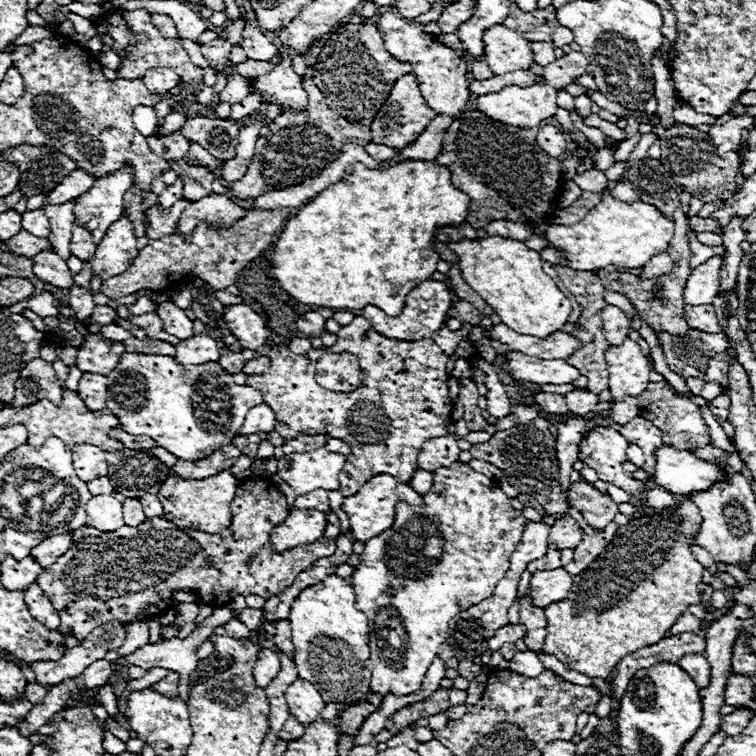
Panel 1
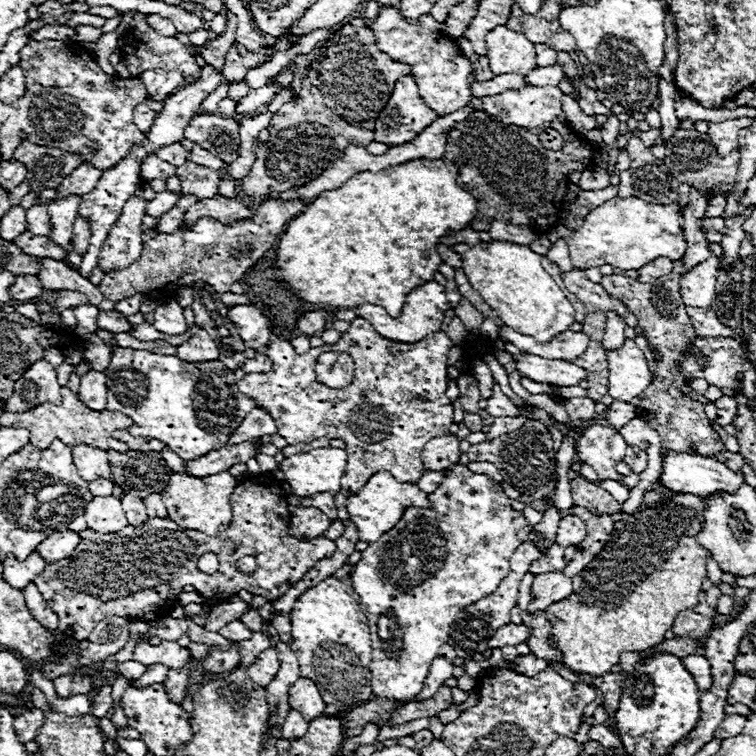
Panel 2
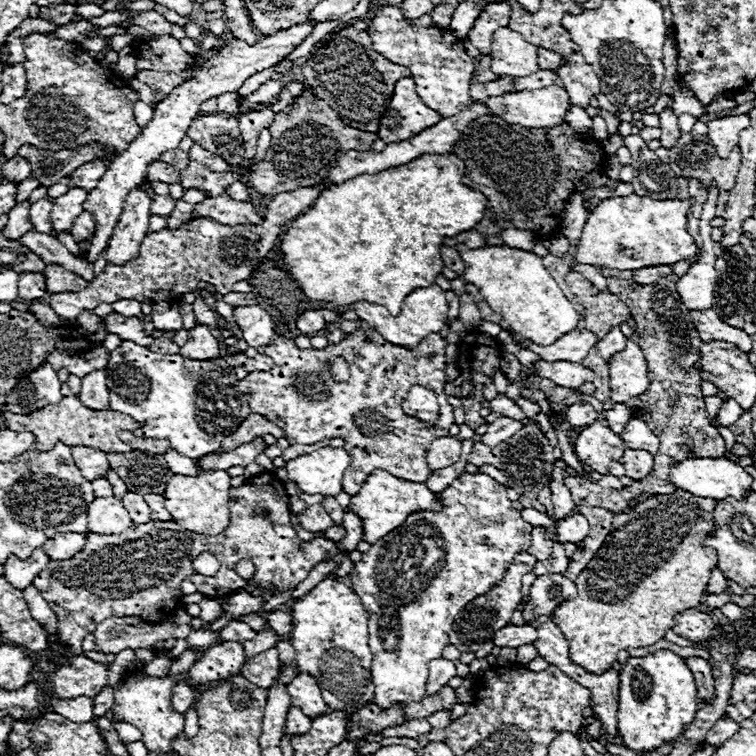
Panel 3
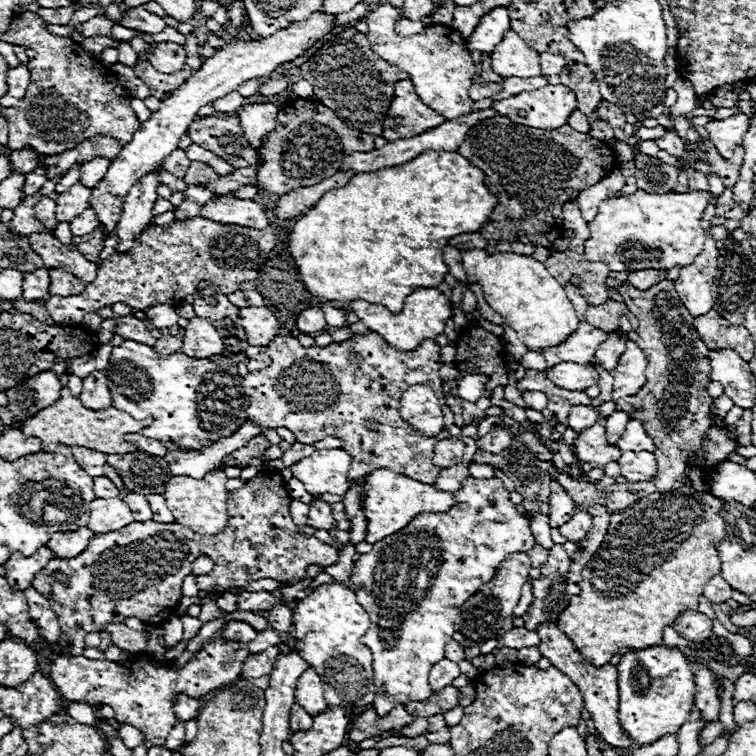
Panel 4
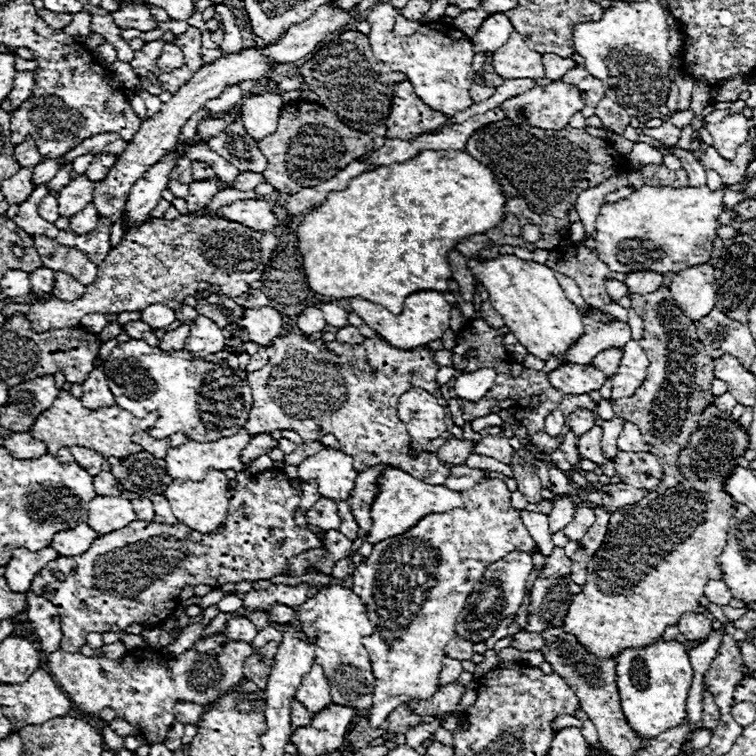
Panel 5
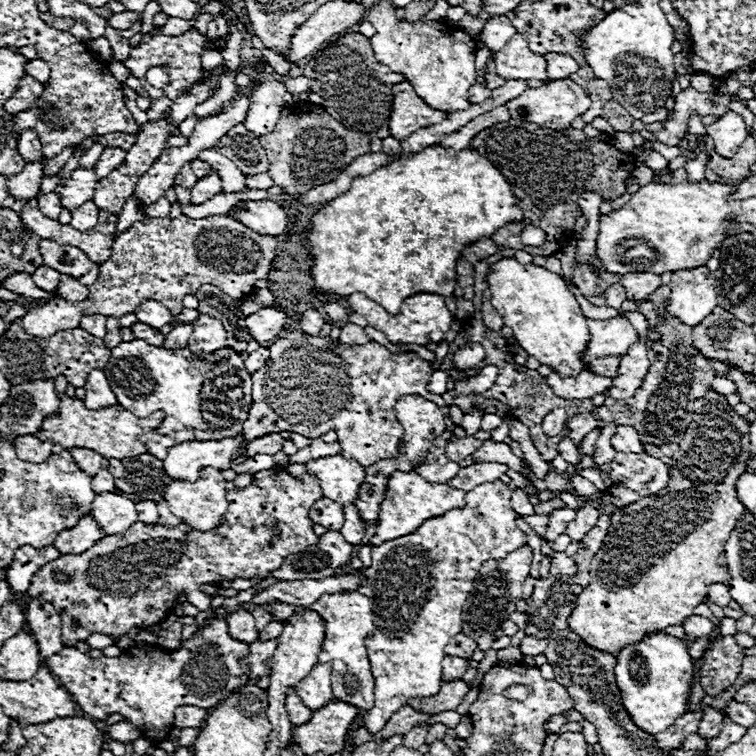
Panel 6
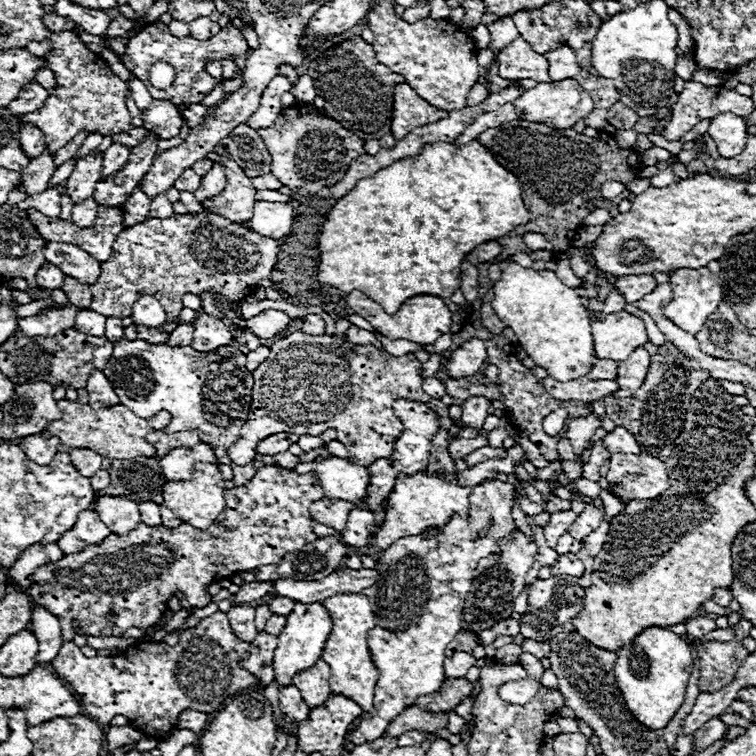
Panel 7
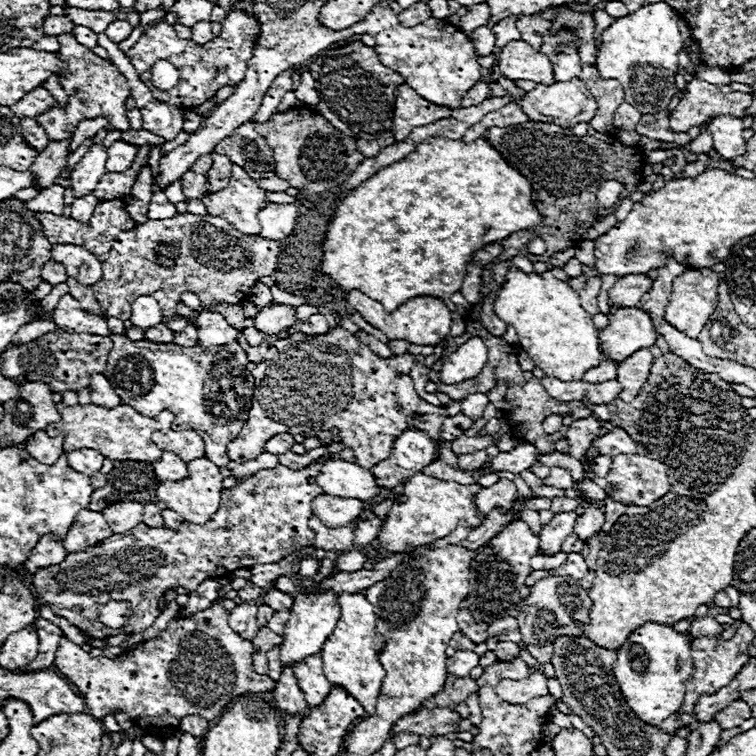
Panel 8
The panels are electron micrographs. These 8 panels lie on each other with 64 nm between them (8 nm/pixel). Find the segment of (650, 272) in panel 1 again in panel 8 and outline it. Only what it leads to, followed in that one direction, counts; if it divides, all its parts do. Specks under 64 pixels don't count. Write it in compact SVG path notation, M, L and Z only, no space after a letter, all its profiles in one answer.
M628 274L618 278L618 282L614 284L614 288L610 290L610 304L620 304L624 308L636 306L640 302L640 298L650 292L652 288L652 280L644 274L636 276L636 274Z

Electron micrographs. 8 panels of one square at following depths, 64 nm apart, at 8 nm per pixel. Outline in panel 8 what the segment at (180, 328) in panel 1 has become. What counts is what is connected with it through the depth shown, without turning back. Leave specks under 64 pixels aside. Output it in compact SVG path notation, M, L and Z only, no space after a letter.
M140 296L132 304L132 316L130 316L134 326L140 328L152 328L164 320L160 304L152 296Z

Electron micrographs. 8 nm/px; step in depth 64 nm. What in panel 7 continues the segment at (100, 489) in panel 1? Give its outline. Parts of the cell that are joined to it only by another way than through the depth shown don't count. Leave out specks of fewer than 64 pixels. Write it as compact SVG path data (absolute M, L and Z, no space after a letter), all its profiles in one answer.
M106 470L96 472L96 476L92 476L90 480L92 480L92 488L94 488L96 492L100 492L100 490L108 488L108 484L110 484L110 476L108 476L108 472L106 472Z

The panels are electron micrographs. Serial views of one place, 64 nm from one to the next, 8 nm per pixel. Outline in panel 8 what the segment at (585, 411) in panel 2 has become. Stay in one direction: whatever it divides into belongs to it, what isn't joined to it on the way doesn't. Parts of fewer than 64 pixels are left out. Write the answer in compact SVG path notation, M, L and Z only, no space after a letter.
M594 416L574 420L574 422L568 426L566 440L570 442L570 454L572 454L576 460L582 460L584 452L590 448L590 444L592 444L592 440L596 438L598 430L600 430L600 420L594 418Z

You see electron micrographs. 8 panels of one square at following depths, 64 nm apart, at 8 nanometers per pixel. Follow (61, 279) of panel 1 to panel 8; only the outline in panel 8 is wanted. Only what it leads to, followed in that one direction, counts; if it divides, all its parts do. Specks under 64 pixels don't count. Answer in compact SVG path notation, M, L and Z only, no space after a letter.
M68 278L68 280L66 280L66 284L68 284L68 294L80 302L82 310L104 316L104 312L102 312L102 310L100 310L100 306L96 304L94 292L92 292L92 288L90 288L90 286L84 286L84 284L80 284L80 282L78 282L78 280L74 280L74 278Z

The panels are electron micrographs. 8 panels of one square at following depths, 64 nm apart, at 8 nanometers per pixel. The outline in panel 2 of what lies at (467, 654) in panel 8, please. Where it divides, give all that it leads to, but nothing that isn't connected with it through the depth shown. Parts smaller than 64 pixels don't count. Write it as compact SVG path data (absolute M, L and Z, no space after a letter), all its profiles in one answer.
M440 656L436 660L432 660L430 672L424 680L424 688L420 690L420 694L414 700L424 700L428 696L434 696L438 692L438 688L444 684L444 680L448 680L452 676L452 670L454 670L454 666L448 660L440 658Z

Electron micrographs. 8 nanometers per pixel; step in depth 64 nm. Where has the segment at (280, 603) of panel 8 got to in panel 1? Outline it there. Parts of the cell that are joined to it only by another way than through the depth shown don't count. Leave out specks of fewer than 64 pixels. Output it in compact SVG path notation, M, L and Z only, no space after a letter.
M280 620L276 622L276 634L272 636L274 640L274 646L284 652L286 656L294 656L294 646L292 646L292 638L290 638L290 624L288 620Z

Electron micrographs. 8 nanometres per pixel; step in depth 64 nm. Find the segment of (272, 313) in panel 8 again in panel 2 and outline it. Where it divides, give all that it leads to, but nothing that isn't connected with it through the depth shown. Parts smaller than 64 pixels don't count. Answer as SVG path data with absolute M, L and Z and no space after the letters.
M246 304L230 306L228 320L236 326L236 332L244 340L246 348L258 350L270 342L270 322L258 308Z

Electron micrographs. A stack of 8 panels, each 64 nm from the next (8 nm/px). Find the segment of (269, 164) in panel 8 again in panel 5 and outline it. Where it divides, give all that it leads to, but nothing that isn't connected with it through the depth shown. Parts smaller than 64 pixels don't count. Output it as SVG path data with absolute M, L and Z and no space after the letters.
M234 120L230 126L226 126L224 132L204 140L204 144L240 172L262 172L266 168L266 158L258 150L258 144L246 134L242 120Z

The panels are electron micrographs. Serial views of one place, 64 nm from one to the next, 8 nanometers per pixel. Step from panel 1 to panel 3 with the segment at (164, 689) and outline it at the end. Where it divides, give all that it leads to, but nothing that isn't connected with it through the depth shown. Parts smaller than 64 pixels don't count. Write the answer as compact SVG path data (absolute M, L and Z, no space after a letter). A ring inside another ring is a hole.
M187 649L184 651L176 661L174 661L170 667L170 674L172 676L180 676L180 674L186 674L190 667L197 660L195 651ZM178 682L172 688L172 702L174 702L174 708L184 714L190 706L194 706L194 692L184 682Z

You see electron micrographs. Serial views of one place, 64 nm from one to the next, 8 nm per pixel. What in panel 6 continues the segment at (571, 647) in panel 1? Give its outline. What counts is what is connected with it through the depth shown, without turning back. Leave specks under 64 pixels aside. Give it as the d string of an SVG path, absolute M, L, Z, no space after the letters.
M710 390L708 396L696 400L694 404L694 416L692 416L692 424L688 428L688 432L684 434L684 440L680 442L680 448L674 452L674 460L672 460L672 476L670 476L670 484L666 486L666 490L650 496L650 498L640 498L638 502L626 506L626 508L620 508L616 510L612 516L610 516L610 528L608 528L608 534L606 534L606 540L602 544L602 548L598 550L598 554L592 558L590 562L590 584L584 586L582 594L576 596L576 608L572 610L570 618L568 618L568 630L576 632L590 648L598 650L598 652L606 652L606 654L616 654L618 650L622 650L624 646L632 646L632 644L638 644L642 638L650 636L652 632L662 632L664 628L668 626L676 626L676 624L682 624L682 620L686 616L692 614L692 610L702 604L702 600L708 596L708 586L714 584L714 582L722 582L726 584L730 580L730 572L720 566L716 560L718 556L724 552L724 544L730 536L730 530L734 528L736 520L740 514L746 512L744 504L736 498L736 492L734 492L734 484L738 480L738 474L740 472L746 472L746 464L748 464L748 458L750 458L750 440L748 440L748 430L750 430L750 424L746 422L744 416L738 416L726 402L724 402L724 396Z

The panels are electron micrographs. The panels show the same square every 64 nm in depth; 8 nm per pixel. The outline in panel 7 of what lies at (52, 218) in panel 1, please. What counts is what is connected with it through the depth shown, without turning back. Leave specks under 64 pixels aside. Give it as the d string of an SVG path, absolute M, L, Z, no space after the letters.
M92 152L76 162L74 172L70 174L70 178L64 184L64 188L66 188L64 192L70 196L70 200L74 204L80 204L94 194L94 186L102 178L100 170L102 170L102 154Z

